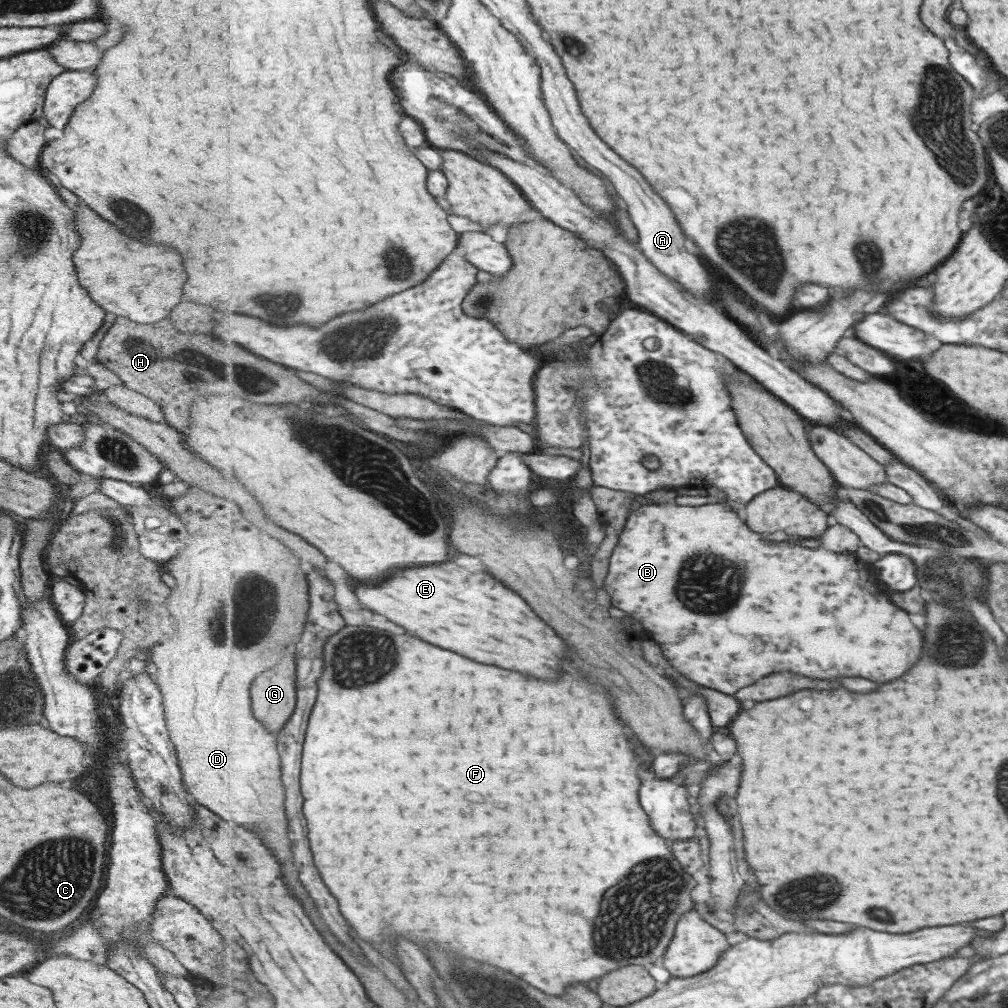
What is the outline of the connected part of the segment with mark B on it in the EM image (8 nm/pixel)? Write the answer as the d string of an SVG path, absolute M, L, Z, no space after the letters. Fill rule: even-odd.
M667 502L665 504L643 503L630 513L625 530L621 534L621 540L619 540L611 560L613 562L611 562L611 570L609 570L605 588L611 594L613 604L617 608L637 616L637 620L645 620L645 628L649 628L649 632L653 632L653 640L657 640L657 644L661 644L661 648L665 650L664 655L681 675L697 684L725 694L734 695L739 692L739 688L749 686L755 680L761 680L773 672L783 672L783 670L793 670L793 672L799 672L799 674L805 674L811 678L835 680L839 676L863 676L873 682L889 682L891 678L901 676L921 656L921 638L917 636L917 628L909 622L909 618L903 610L899 610L897 606L893 606L887 600L887 596L881 598L881 594L877 592L879 586L875 586L875 582L871 582L871 578L869 578L872 575L871 572L875 572L874 576L878 577L877 571L874 570L874 564L861 560L855 554L845 556L845 554L837 554L837 552L831 552L825 548L805 548L805 546L799 546L793 542L771 544L771 536L753 532L745 524L745 520L737 514L737 511L727 504L679 506L674 502L673 504L667 504ZM669 648L679 652L679 660L669 658ZM681 652L687 652L687 654L695 652L695 662L683 662Z

